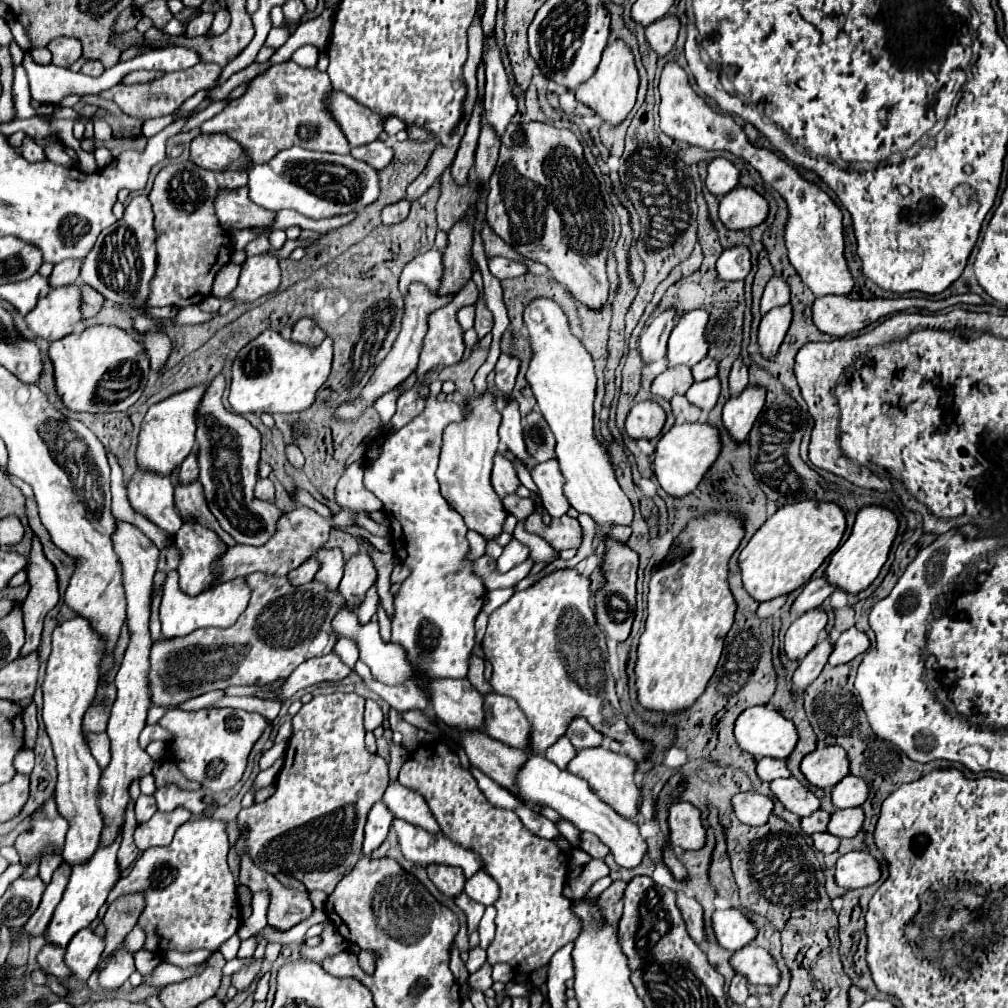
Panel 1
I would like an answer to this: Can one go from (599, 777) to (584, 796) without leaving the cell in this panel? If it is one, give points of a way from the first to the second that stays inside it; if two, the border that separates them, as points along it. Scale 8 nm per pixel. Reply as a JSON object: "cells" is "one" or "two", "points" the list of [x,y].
{"cells":"two","points":[[569,771],[584,779],[590,786],[590,789],[594,793],[599,794],[600,799],[604,803],[612,806]]}

